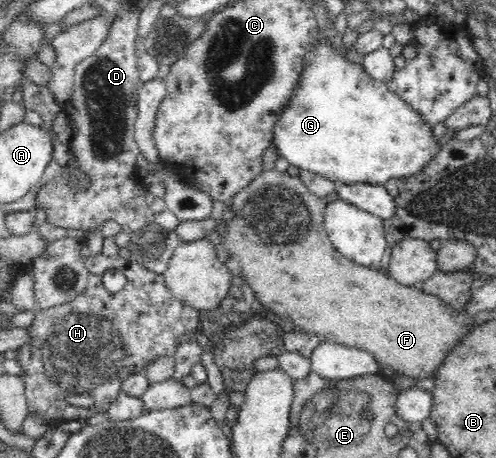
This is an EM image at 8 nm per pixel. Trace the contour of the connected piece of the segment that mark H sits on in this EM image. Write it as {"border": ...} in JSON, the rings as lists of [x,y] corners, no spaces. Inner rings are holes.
{"border":[[[102,253],[90,254],[85,262],[89,271],[86,291],[69,303],[38,313],[36,321],[28,327],[28,334],[32,336],[30,343],[17,350],[16,359],[24,369],[20,378],[26,382],[28,413],[44,414],[52,420],[54,426],[61,422],[86,420],[98,413],[106,413],[121,392],[126,376],[144,372],[146,366],[159,357],[173,356],[180,337],[187,331],[198,330],[198,317],[202,313],[174,296],[162,272],[150,270],[140,262]],[[110,269],[120,269],[127,279],[123,289],[116,293],[102,284],[102,275]]]}

